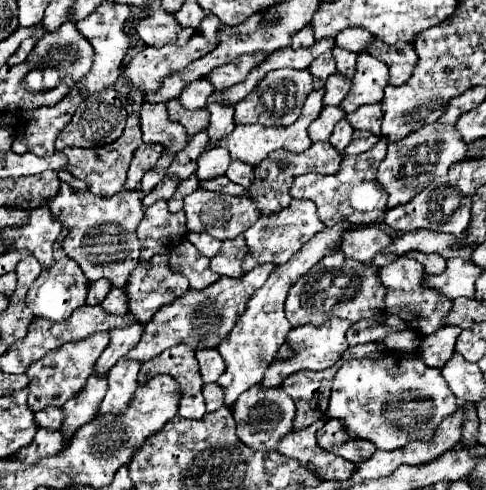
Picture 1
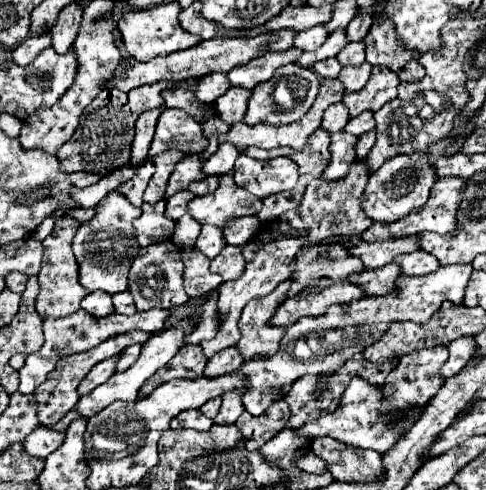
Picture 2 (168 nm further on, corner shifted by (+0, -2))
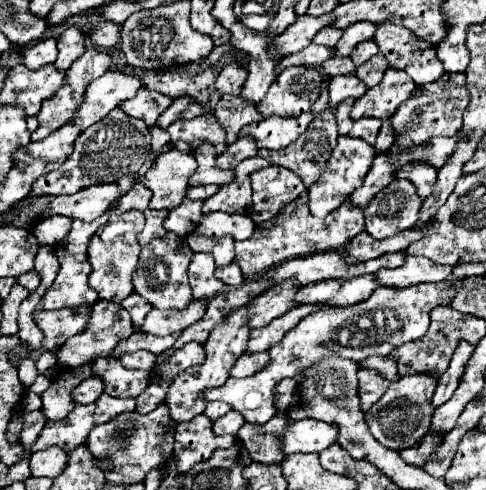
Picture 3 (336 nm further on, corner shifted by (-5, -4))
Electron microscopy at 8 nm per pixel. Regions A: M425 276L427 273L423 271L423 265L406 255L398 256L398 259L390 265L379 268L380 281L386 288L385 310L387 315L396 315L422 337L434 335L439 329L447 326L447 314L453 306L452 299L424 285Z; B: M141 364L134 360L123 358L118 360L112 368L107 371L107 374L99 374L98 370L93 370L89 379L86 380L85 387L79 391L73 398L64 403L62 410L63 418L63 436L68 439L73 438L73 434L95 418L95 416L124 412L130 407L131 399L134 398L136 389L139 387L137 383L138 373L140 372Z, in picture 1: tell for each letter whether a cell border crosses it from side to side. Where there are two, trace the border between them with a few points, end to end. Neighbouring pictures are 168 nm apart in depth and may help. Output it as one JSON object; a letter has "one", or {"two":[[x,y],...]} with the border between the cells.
{"A":"one","B":{"two":[[107,374],[106,392],[99,403],[96,414]]}}

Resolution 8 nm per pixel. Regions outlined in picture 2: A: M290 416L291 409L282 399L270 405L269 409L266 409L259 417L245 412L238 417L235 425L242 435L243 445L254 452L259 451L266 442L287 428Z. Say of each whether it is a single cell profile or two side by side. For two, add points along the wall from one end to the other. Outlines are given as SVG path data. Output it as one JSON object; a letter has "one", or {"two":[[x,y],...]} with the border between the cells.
{"A":"one"}

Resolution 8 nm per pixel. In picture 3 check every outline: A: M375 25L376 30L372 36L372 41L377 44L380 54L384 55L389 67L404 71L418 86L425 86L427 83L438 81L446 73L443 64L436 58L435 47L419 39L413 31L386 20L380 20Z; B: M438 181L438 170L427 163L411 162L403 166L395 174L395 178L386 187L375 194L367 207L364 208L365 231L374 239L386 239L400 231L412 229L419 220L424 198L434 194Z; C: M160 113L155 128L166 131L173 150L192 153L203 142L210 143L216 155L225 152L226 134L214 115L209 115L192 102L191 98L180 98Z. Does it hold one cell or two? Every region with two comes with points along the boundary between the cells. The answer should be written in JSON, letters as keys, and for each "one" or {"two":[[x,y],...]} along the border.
{"A":"one","B":{"two":[[395,178],[407,178],[417,188],[417,192],[423,198]]},"C":{"two":[[205,113],[192,118],[175,120],[166,130]]}}

